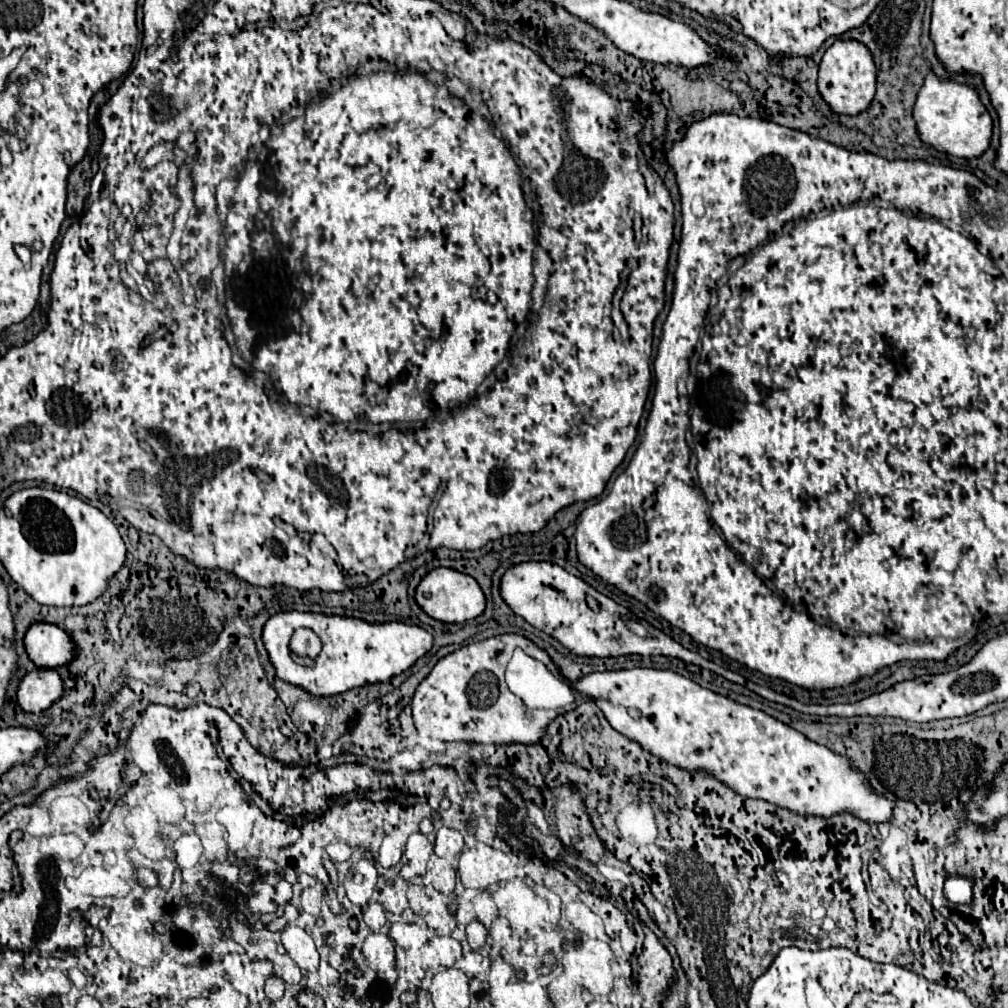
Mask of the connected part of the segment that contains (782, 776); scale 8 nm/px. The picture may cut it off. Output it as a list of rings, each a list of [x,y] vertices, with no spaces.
[[[630,668],[614,672],[590,672],[582,676],[574,688],[596,702],[612,728],[638,742],[644,750],[678,768],[708,770],[742,796],[760,798],[798,814],[832,816],[838,812],[854,812],[866,822],[884,822],[892,816],[892,802],[874,794],[868,788],[864,776],[850,766],[848,758],[812,742],[802,732],[782,724],[762,710],[742,706],[726,696],[698,686],[696,682],[672,670]]]

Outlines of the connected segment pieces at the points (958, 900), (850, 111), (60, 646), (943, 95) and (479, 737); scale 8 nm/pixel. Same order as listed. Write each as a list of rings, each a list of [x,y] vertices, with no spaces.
[[[946,874],[944,880],[944,896],[954,904],[970,904],[974,900],[972,892],[974,880],[970,876],[958,876],[958,874]]]
[[[836,40],[822,56],[818,70],[818,92],[834,114],[858,116],[864,112],[876,92],[876,66],[870,50],[856,40]]]
[[[30,624],[24,636],[24,648],[28,658],[42,668],[58,668],[74,656],[70,636],[54,624]]]
[[[932,72],[926,76],[924,86],[918,92],[914,104],[914,120],[918,138],[924,144],[934,146],[938,152],[956,156],[956,158],[978,158],[990,144],[992,120],[982,106],[978,94],[956,82],[942,82]]]
[[[500,634],[462,646],[452,654],[440,658],[430,674],[418,684],[412,698],[412,714],[418,732],[446,742],[538,742],[544,734],[546,724],[556,714],[528,708],[506,686],[504,668],[512,658],[516,646],[530,646],[530,640],[520,634]]]

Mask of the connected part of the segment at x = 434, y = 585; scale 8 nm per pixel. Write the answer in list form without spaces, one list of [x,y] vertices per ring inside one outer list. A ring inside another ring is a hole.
[[[438,566],[438,568],[430,570],[420,580],[420,584],[416,586],[414,598],[416,598],[418,606],[428,616],[432,616],[434,620],[440,620],[440,622],[466,622],[466,620],[472,620],[478,614],[482,614],[484,604],[486,604],[484,594],[482,594],[478,582],[472,576],[462,574],[454,568],[444,568],[444,566]]]

